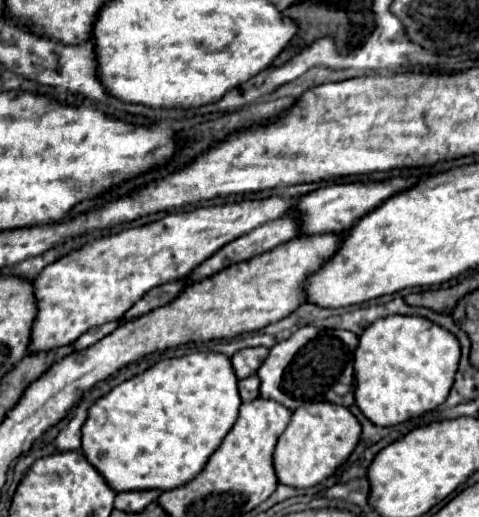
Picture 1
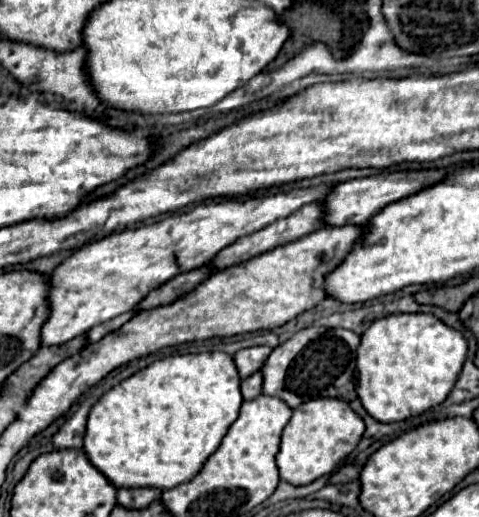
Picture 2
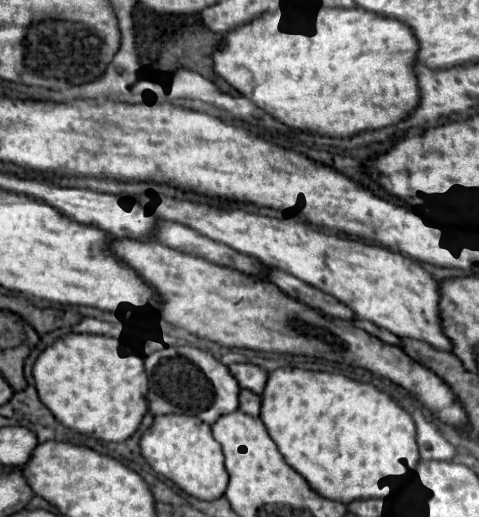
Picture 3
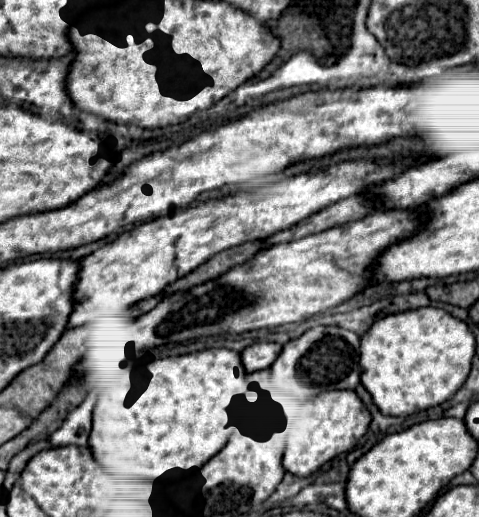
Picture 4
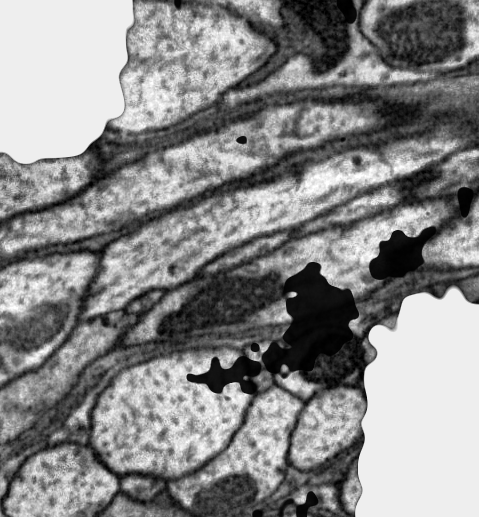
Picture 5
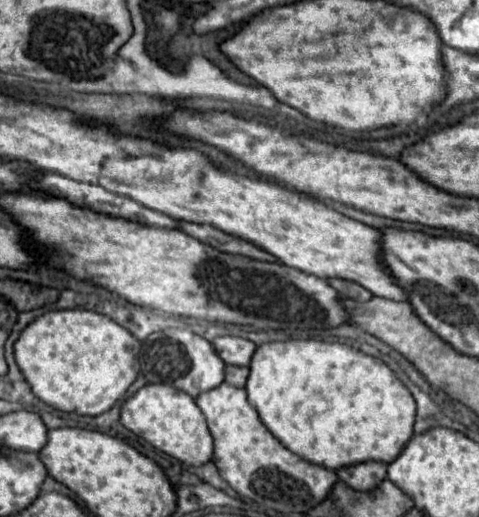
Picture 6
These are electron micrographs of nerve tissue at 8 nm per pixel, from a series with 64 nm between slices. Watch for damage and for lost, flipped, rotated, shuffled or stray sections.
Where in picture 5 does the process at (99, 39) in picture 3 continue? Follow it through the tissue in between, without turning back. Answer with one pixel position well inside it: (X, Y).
(437, 10)

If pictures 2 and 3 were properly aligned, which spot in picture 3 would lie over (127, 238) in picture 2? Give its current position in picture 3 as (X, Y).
(373, 253)

